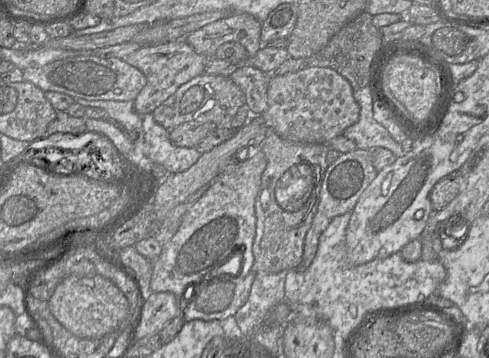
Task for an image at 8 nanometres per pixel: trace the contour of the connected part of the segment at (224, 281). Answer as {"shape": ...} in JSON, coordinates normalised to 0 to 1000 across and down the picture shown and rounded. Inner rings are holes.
{"shape":[[[530,419],[515,441],[468,453],[458,475],[434,503],[425,531],[376,598],[364,645],[344,676],[333,682],[329,712],[313,729],[313,765],[307,779],[309,816],[354,818],[364,832],[366,877],[374,883],[378,899],[399,891],[421,897],[460,894],[468,883],[479,883],[489,860],[503,846],[524,768],[517,757],[519,718],[515,701],[524,645],[521,559],[532,528],[534,494],[544,461],[546,444],[534,419]]]}

